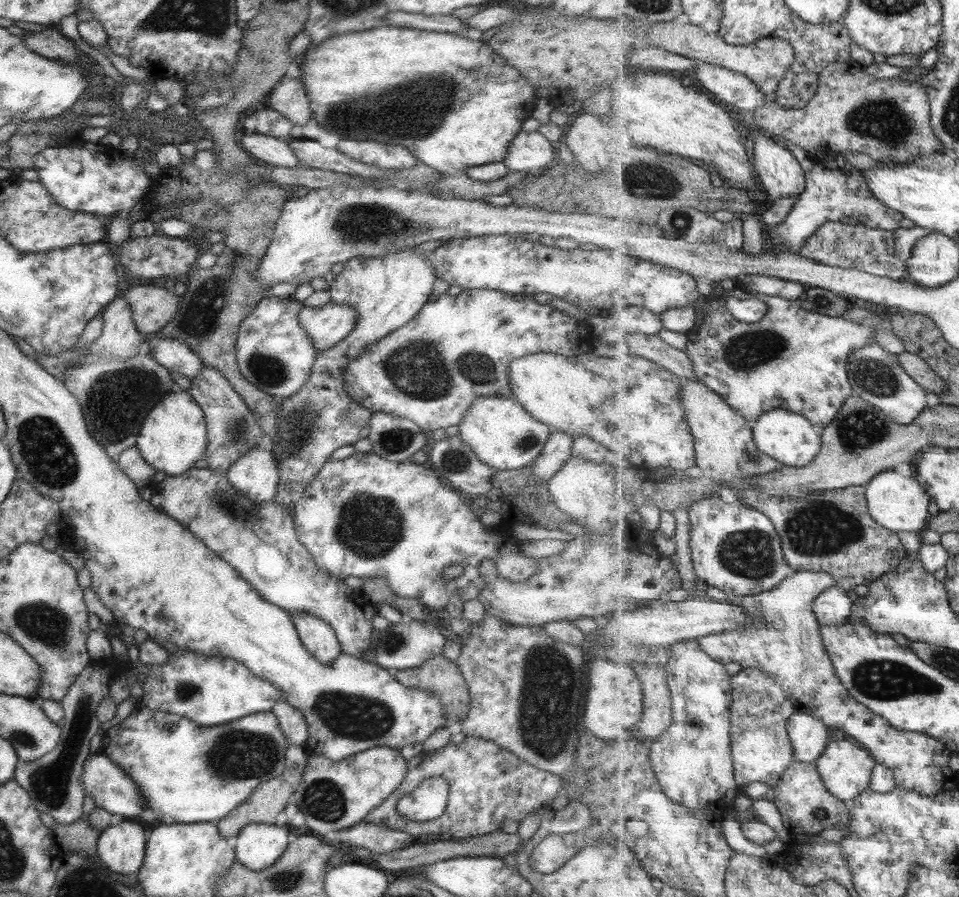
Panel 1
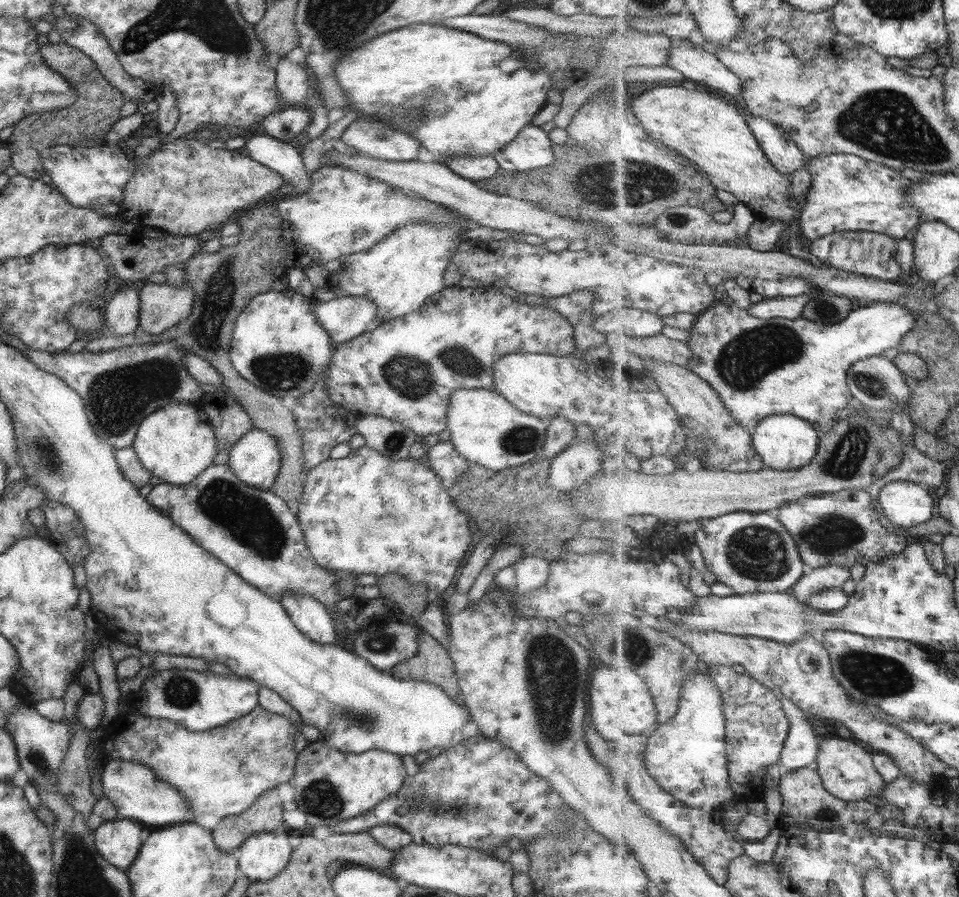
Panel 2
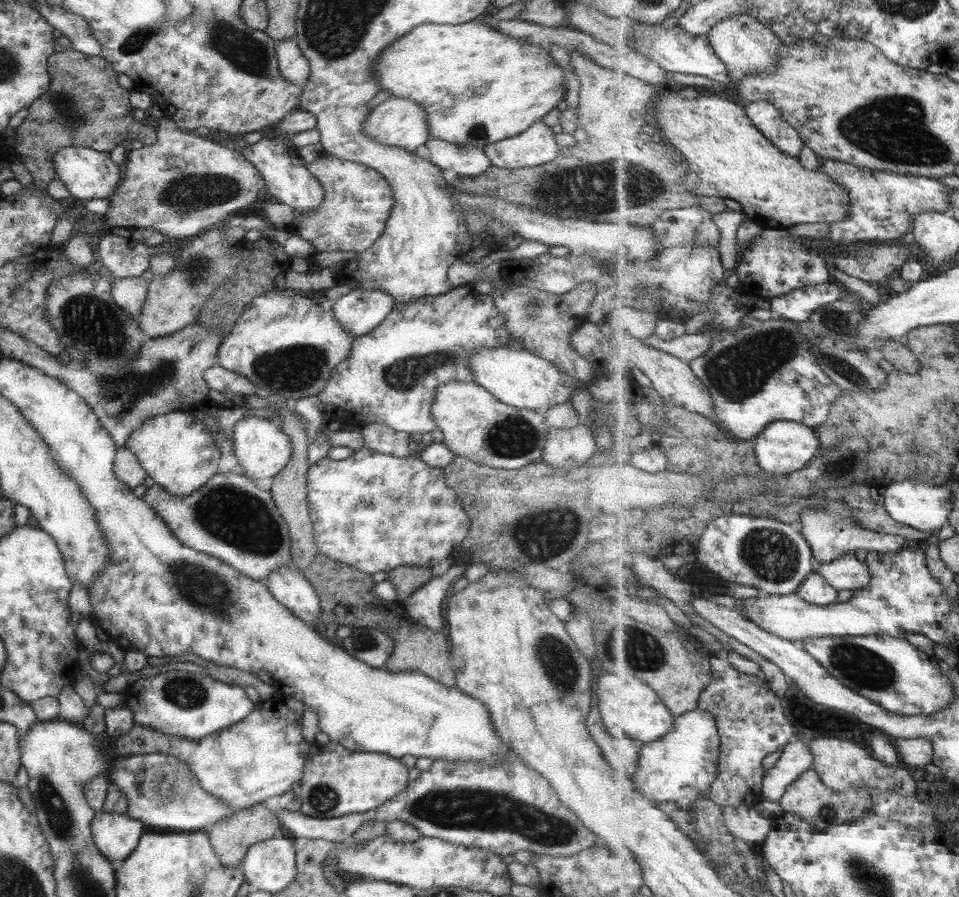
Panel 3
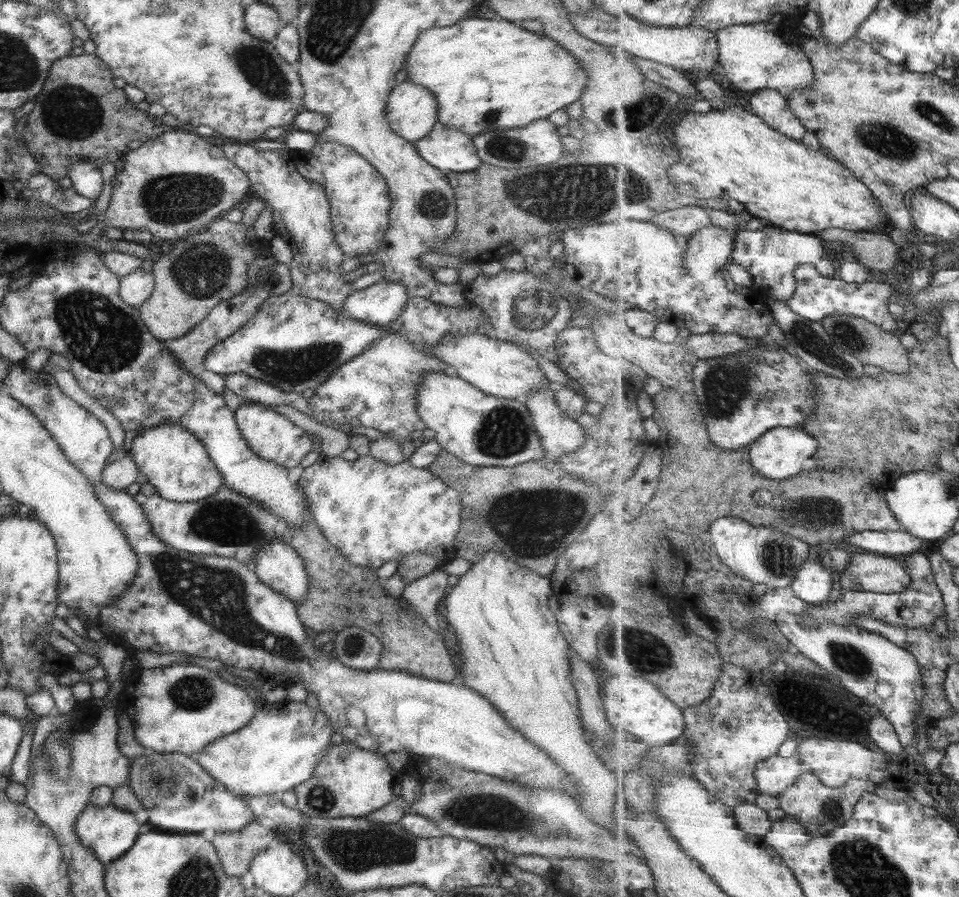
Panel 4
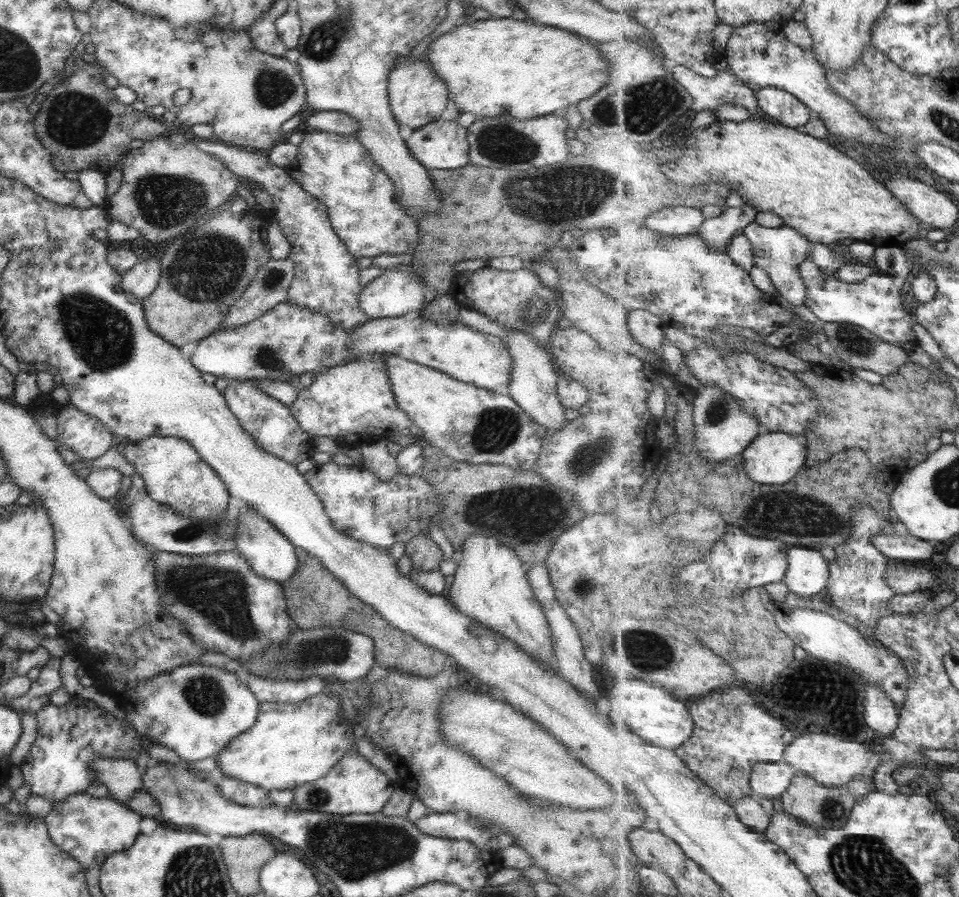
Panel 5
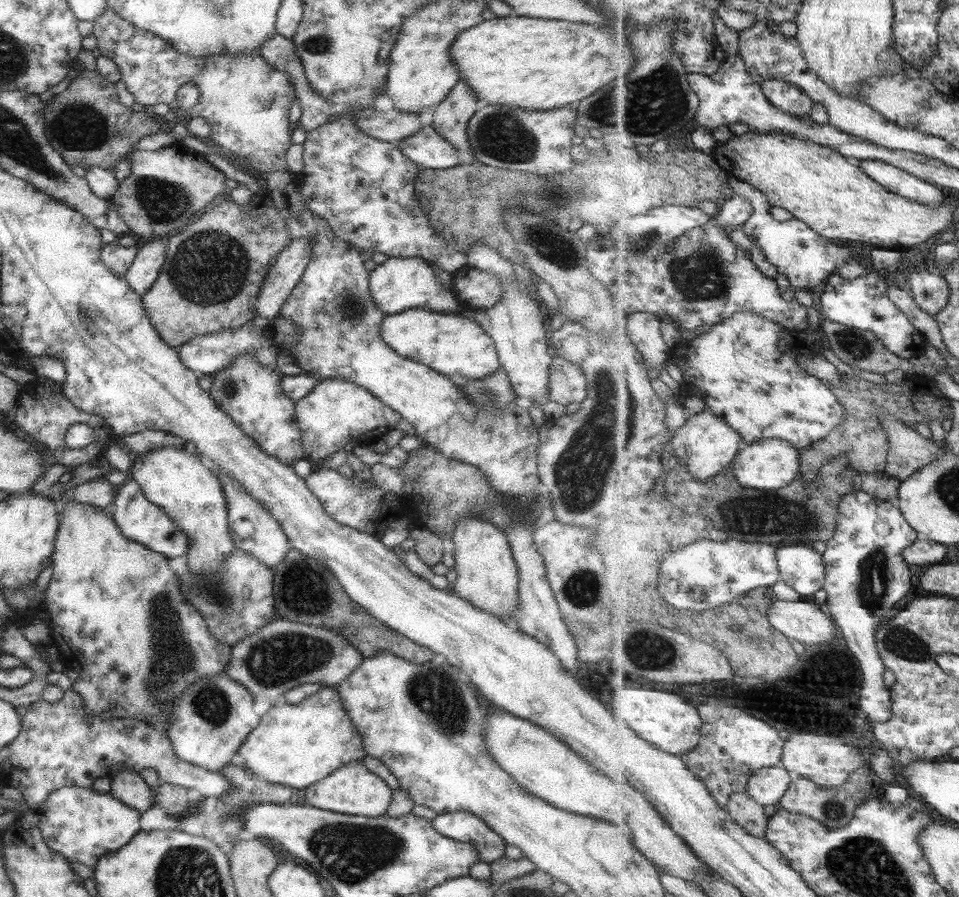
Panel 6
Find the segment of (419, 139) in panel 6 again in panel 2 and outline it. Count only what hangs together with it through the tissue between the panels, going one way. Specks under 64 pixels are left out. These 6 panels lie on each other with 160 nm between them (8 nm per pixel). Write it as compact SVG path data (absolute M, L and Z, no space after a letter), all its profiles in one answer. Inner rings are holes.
M456 156L444 160L449 170L466 180L477 182L491 178L498 171L498 164L491 156Z

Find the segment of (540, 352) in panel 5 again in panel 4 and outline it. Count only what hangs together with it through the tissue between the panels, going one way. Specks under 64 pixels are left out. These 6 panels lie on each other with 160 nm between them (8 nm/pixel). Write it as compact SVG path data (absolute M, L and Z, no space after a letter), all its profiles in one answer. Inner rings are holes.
M546 382L524 402L546 458L552 461L575 452L585 440L584 428L567 418L553 400L554 386Z

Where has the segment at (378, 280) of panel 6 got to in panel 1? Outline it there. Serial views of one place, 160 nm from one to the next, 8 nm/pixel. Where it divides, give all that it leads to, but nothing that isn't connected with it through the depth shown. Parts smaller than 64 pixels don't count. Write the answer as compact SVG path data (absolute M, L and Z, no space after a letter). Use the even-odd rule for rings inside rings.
M328 302L318 307L303 305L296 317L318 353L331 348L349 335L356 316L353 308L346 304Z

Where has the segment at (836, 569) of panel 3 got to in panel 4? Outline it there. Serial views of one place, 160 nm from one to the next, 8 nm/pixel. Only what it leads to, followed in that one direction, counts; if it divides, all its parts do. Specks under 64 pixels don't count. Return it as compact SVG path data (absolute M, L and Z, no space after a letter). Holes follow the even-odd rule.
M853 550L850 563L842 571L840 585L845 591L864 591L885 594L905 592L912 581L911 575L899 560L887 555L879 555L864 550Z

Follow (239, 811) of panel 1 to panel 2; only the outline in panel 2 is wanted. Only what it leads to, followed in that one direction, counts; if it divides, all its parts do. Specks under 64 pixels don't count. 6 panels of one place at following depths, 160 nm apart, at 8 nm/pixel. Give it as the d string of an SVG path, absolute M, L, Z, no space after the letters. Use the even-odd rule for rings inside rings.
M276 789L262 792L252 805L241 814L225 817L211 830L213 844L223 852L237 849L249 836L258 832L271 832L283 825L283 809Z

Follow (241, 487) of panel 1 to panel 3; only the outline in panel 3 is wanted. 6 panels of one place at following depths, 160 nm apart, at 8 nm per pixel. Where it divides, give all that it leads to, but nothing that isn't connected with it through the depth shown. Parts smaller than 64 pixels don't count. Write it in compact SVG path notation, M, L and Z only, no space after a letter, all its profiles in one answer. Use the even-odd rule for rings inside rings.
M246 416L237 421L231 436L232 452L237 459L236 469L247 479L273 478L285 466L291 449L289 439L277 423L263 417Z

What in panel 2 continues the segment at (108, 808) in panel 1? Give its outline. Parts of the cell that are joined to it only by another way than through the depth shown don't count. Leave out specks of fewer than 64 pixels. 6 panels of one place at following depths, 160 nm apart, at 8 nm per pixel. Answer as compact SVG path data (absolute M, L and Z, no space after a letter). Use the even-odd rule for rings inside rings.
M106 759L99 774L99 784L102 796L113 804L119 819L129 819L147 826L169 826L181 823L184 814L189 812L186 800L170 784L156 778L143 763Z

